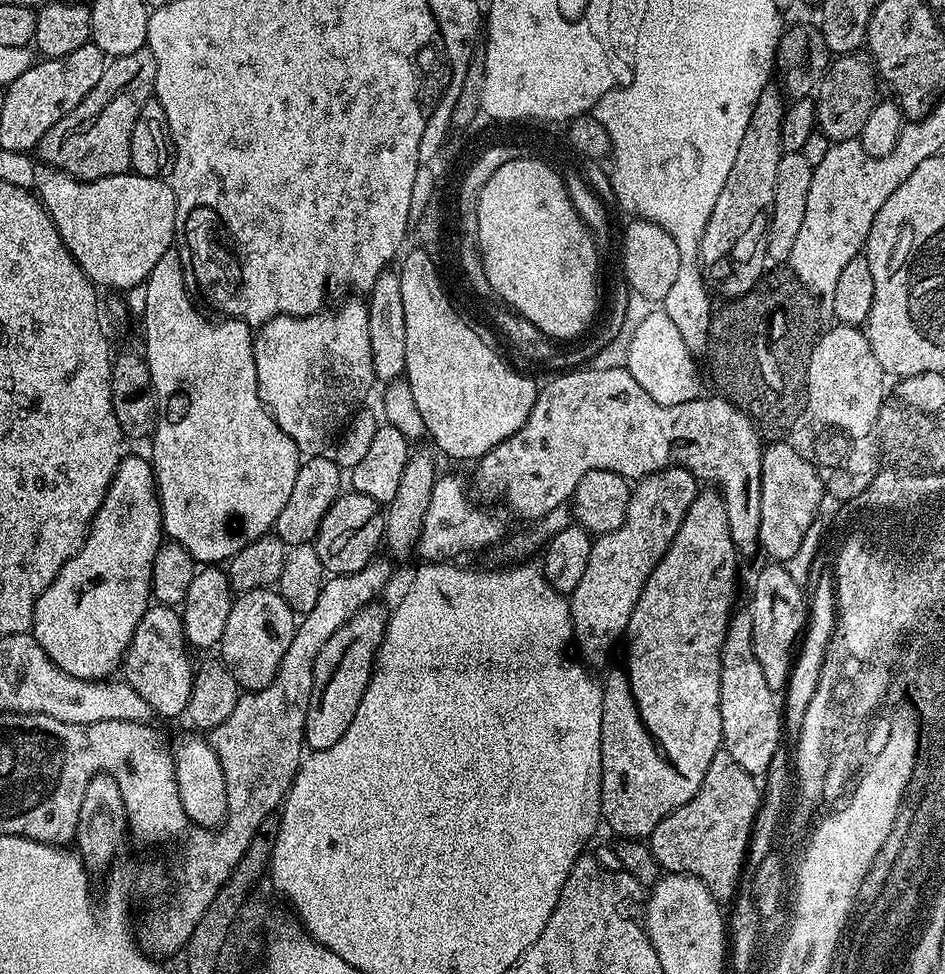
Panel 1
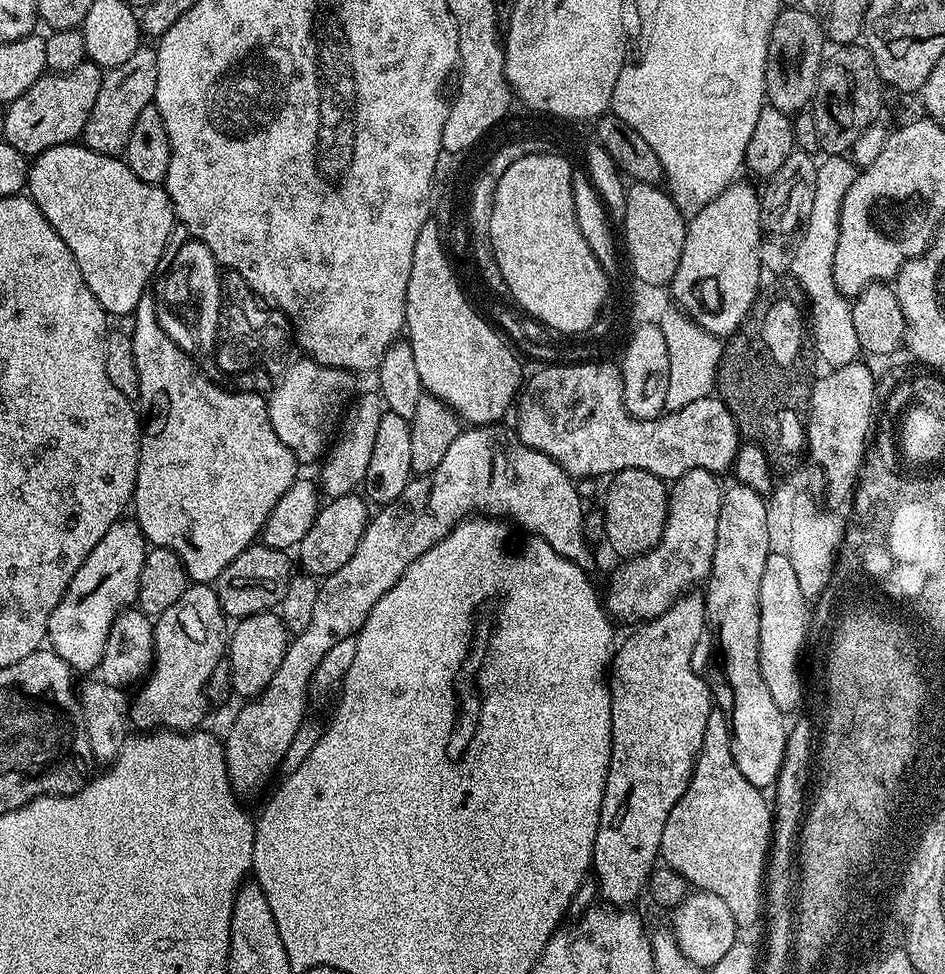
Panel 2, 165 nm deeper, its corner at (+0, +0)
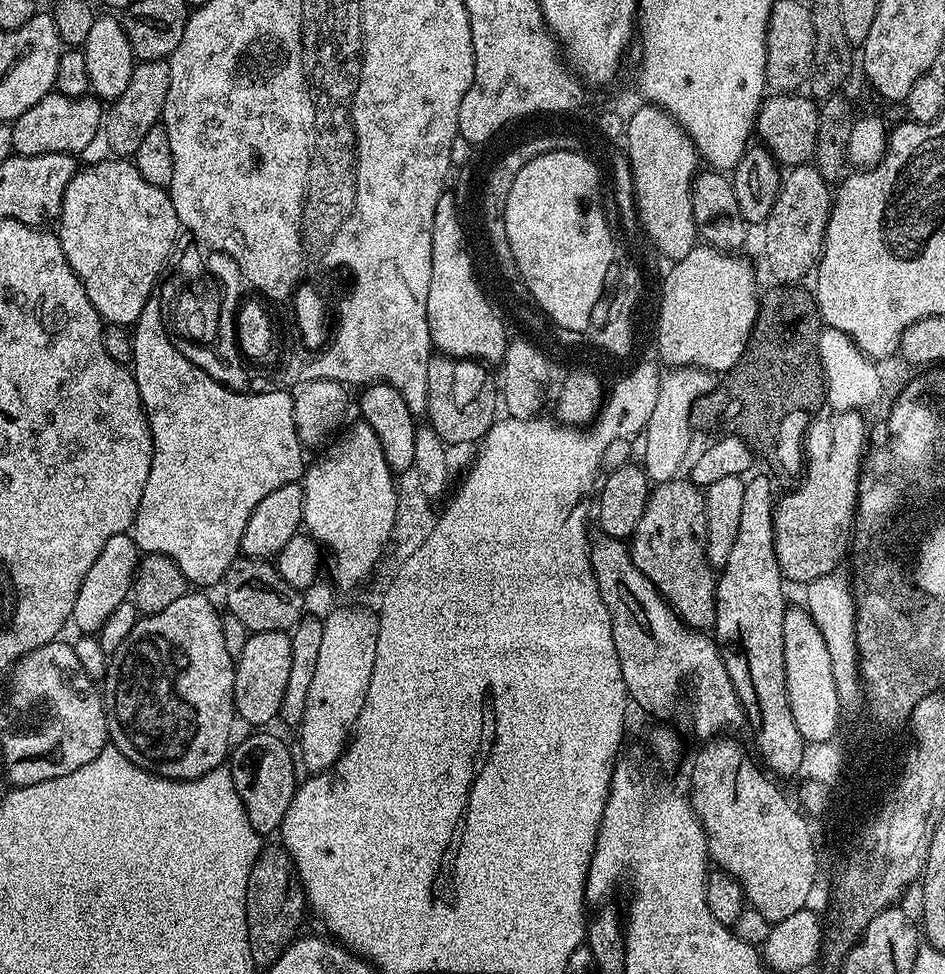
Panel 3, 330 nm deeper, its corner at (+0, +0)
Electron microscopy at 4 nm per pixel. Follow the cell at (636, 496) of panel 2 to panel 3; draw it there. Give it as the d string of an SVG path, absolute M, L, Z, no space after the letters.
M688 478L668 480L649 491L646 510L630 537L634 566L654 582L672 611L692 630L708 630L716 622L717 577L706 559L705 540L704 492Z

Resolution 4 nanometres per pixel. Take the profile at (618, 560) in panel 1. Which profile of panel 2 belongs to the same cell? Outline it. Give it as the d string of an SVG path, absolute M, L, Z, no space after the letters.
M695 468L682 474L670 488L668 498L668 521L662 538L656 546L641 556L625 559L624 564L612 576L612 593L606 596L606 611L609 617L620 620L647 622L655 616L661 616L675 600L685 595L695 584L703 585L712 572L714 562L714 542L718 538L718 516L722 510L722 484L719 484L717 473Z

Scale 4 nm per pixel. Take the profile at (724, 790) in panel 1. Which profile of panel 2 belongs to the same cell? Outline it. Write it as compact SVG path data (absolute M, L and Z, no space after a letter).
M714 710L706 718L706 734L702 734L702 746L692 771L690 782L678 798L666 827L662 830L660 860L667 867L678 870L682 878L688 880L693 889L714 894L722 898L736 924L751 924L752 920L762 920L766 908L766 869L768 853L772 846L772 809L761 789L746 782L742 770L734 766L734 754L730 754L730 730L728 717L723 711Z

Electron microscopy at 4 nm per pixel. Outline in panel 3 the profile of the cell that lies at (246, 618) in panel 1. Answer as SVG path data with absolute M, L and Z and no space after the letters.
M254 632L242 646L242 654L235 657L236 677L232 703L237 717L252 726L268 726L280 715L282 694L290 678L290 646L292 637L288 632Z

